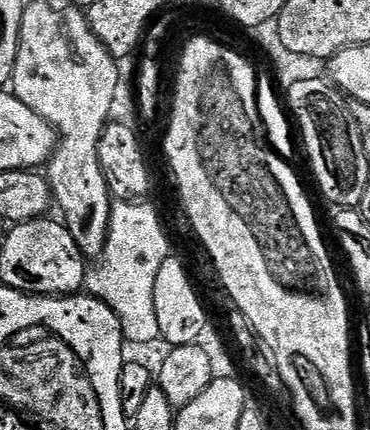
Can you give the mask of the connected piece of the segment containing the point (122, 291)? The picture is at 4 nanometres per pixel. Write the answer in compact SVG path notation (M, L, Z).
M115 201L111 205L109 234L95 270L87 271L85 291L105 301L116 313L127 343L150 344L160 338L155 312L155 284L160 267L172 248L157 212L146 202Z

